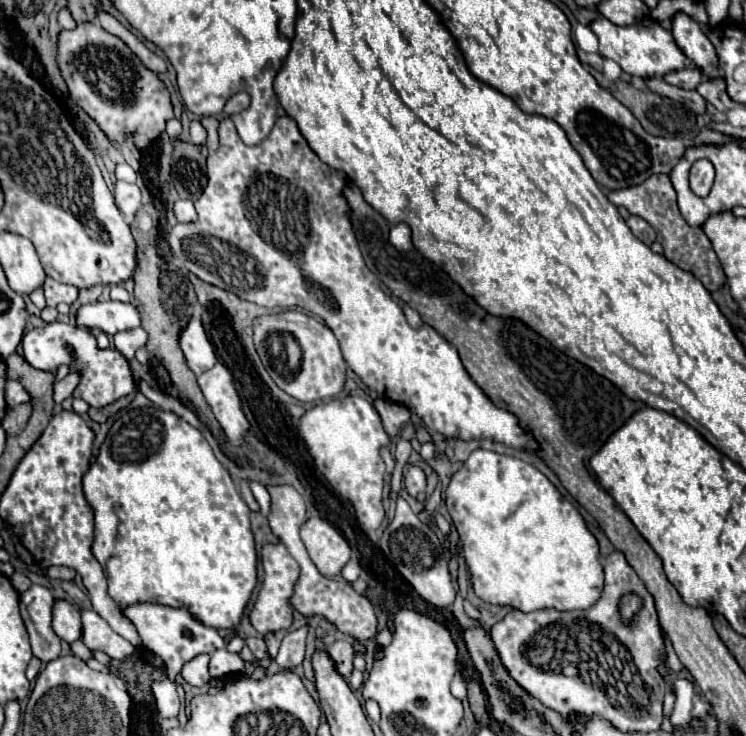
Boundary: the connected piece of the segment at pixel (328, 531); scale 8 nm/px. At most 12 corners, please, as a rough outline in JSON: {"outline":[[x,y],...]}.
{"outline":[[323,518],[301,526],[301,540],[323,576],[349,562],[347,540]]}

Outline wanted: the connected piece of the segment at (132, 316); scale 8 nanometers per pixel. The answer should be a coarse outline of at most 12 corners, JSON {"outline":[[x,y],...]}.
{"outline":[[95,302],[77,310],[77,326],[115,334],[139,326],[133,304]]}

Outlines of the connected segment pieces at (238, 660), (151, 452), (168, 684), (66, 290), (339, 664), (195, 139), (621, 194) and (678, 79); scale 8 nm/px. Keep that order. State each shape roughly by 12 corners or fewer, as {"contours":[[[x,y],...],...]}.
{"contours":[[[215,650],[209,674],[221,678],[243,672],[245,662],[239,654]],[[133,408],[83,476],[119,606],[239,626],[251,510],[181,416]],[[167,676],[155,680],[157,710],[163,718],[179,712],[179,696],[175,682]],[[47,278],[47,306],[59,302],[73,304],[79,296],[77,286]],[[349,640],[325,646],[337,672],[349,678],[355,656]],[[191,120],[191,142],[205,144],[207,132],[199,120]],[[667,174],[609,190],[615,206],[647,220],[665,258],[709,292],[725,272],[703,228],[677,208]],[[683,68],[663,76],[667,84],[695,90],[701,82],[697,68]]]}

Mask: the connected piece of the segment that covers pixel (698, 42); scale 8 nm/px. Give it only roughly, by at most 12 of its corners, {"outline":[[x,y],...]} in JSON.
{"outline":[[687,14],[671,18],[683,54],[707,76],[719,60],[701,26]]}

